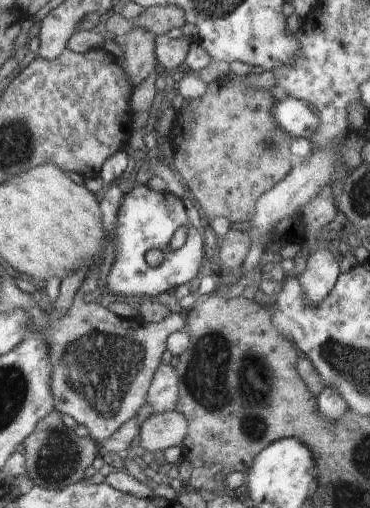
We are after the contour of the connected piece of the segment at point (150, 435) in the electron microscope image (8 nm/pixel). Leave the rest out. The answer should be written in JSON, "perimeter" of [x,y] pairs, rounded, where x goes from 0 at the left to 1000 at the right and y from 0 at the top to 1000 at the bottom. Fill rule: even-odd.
{"perimeter":[[[476,809],[408,815],[378,839],[368,868],[408,890],[486,880],[508,850],[500,819]]]}

